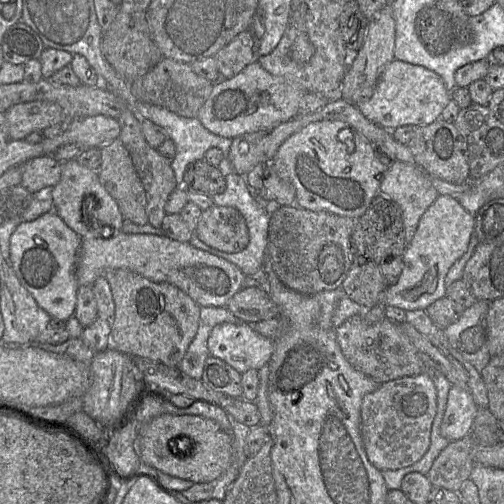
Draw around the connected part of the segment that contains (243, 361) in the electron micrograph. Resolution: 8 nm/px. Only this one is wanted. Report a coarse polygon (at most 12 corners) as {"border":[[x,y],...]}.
{"border":[[247,323],[211,329],[210,356],[243,374],[259,370],[274,340]]}

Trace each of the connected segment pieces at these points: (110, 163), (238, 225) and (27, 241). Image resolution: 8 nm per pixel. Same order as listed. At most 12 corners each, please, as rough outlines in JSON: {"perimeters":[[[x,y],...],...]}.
{"perimeters":[[[117,138],[100,147],[100,183],[124,220],[148,223],[146,193]],[[229,206],[203,210],[194,235],[229,254],[249,243],[243,216]],[[55,212],[21,222],[10,259],[51,318],[74,316],[82,238]]]}

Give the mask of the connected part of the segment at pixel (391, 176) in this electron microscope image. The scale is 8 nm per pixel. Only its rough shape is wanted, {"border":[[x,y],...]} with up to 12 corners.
{"border":[[388,166],[378,194],[399,205],[407,246],[439,196],[423,169]]}

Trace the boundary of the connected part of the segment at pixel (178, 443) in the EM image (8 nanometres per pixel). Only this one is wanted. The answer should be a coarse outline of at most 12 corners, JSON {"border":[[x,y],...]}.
{"border":[[160,415],[140,429],[146,466],[194,484],[230,465],[211,419]]}

